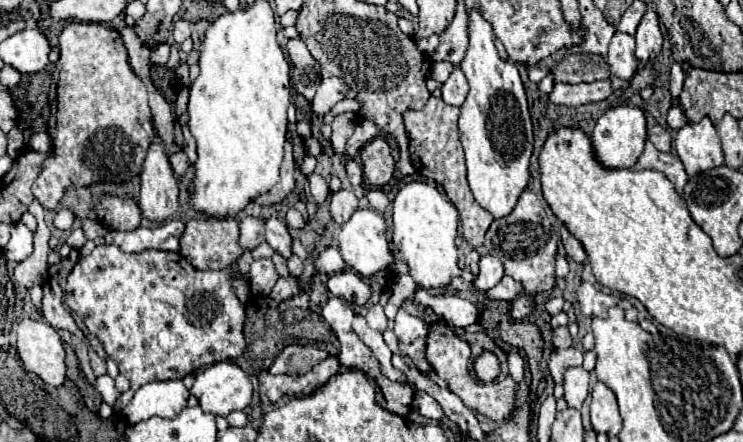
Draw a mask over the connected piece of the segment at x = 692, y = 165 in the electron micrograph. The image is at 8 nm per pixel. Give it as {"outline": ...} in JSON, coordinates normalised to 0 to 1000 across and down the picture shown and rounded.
{"outline":[[[953,265],[942,269],[939,278],[923,278],[913,296],[907,328],[926,391],[953,387],[974,369],[969,310]]]}

